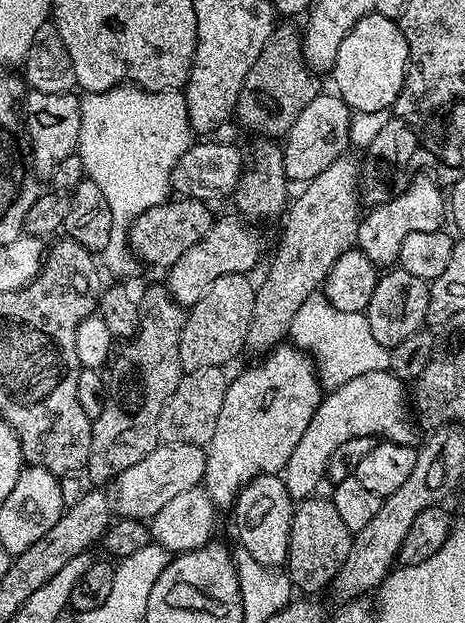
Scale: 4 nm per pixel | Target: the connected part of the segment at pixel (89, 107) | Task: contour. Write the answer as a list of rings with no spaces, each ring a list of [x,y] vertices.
[[[125,84],[116,86],[111,92],[98,92],[92,97],[80,98],[80,144],[78,153],[84,173],[102,188],[106,204],[110,204],[112,231],[110,244],[102,252],[102,262],[112,274],[128,274],[138,266],[130,246],[132,222],[155,206],[161,206],[170,194],[174,164],[194,144],[194,131],[188,113],[186,100],[180,90],[142,90],[139,86]]]

